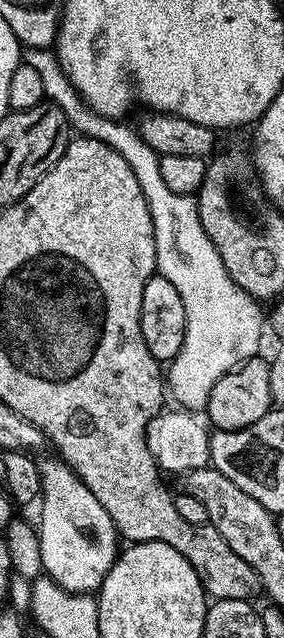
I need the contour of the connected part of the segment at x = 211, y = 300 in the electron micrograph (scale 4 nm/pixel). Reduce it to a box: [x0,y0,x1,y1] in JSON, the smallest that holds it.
[20,47,264,413]

